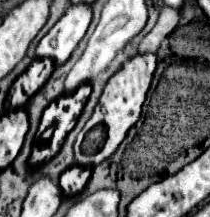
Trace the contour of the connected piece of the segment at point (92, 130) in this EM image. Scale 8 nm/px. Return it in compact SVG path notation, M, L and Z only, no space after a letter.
M138 53L136 57L128 59L106 83L98 105L94 107L92 117L86 121L82 131L78 133L78 139L74 143L74 155L76 165L98 165L106 161L122 143L128 129L140 119L142 103L146 99L146 93L152 83L152 75L156 69L156 55L154 53Z

